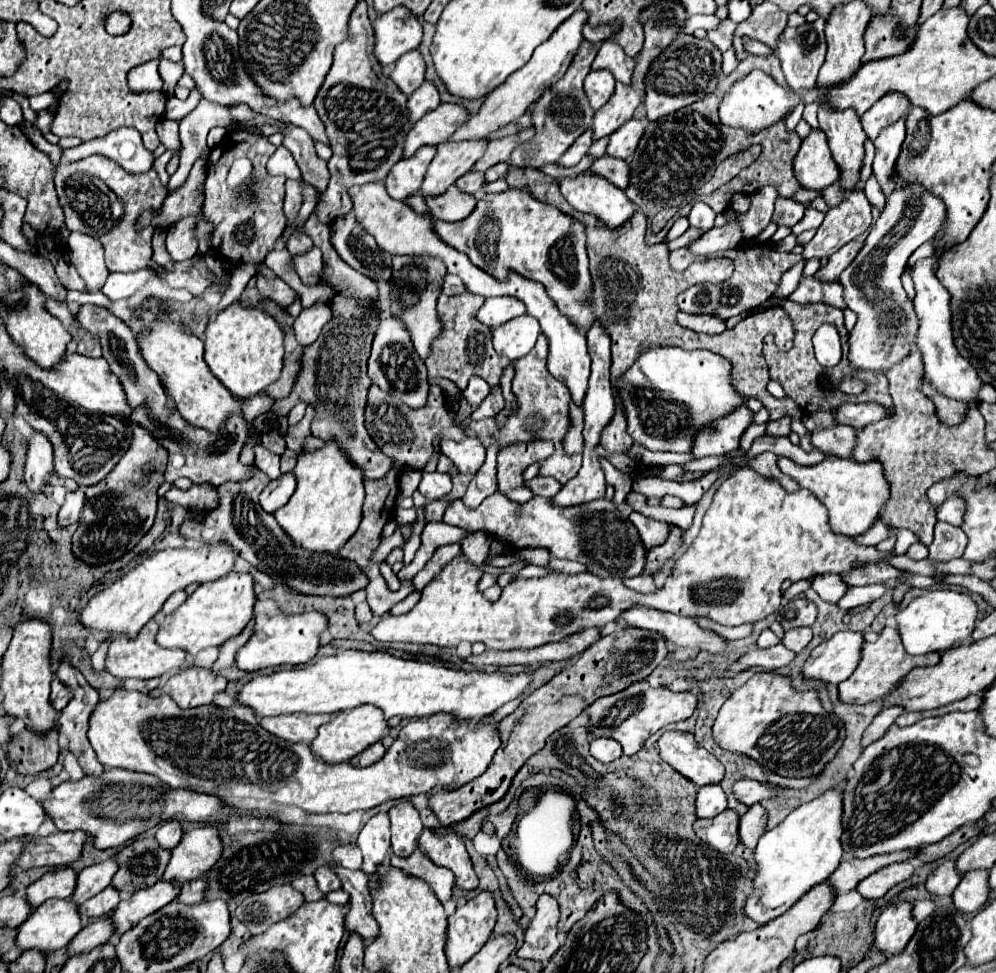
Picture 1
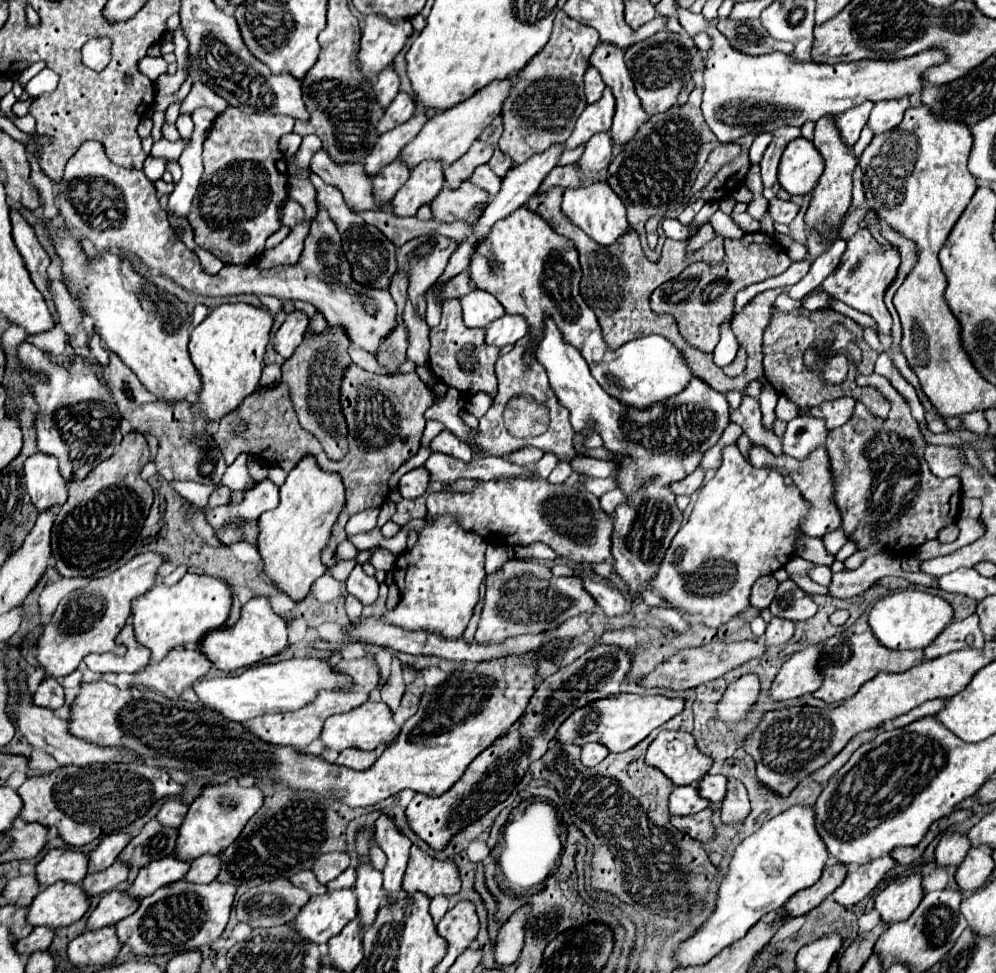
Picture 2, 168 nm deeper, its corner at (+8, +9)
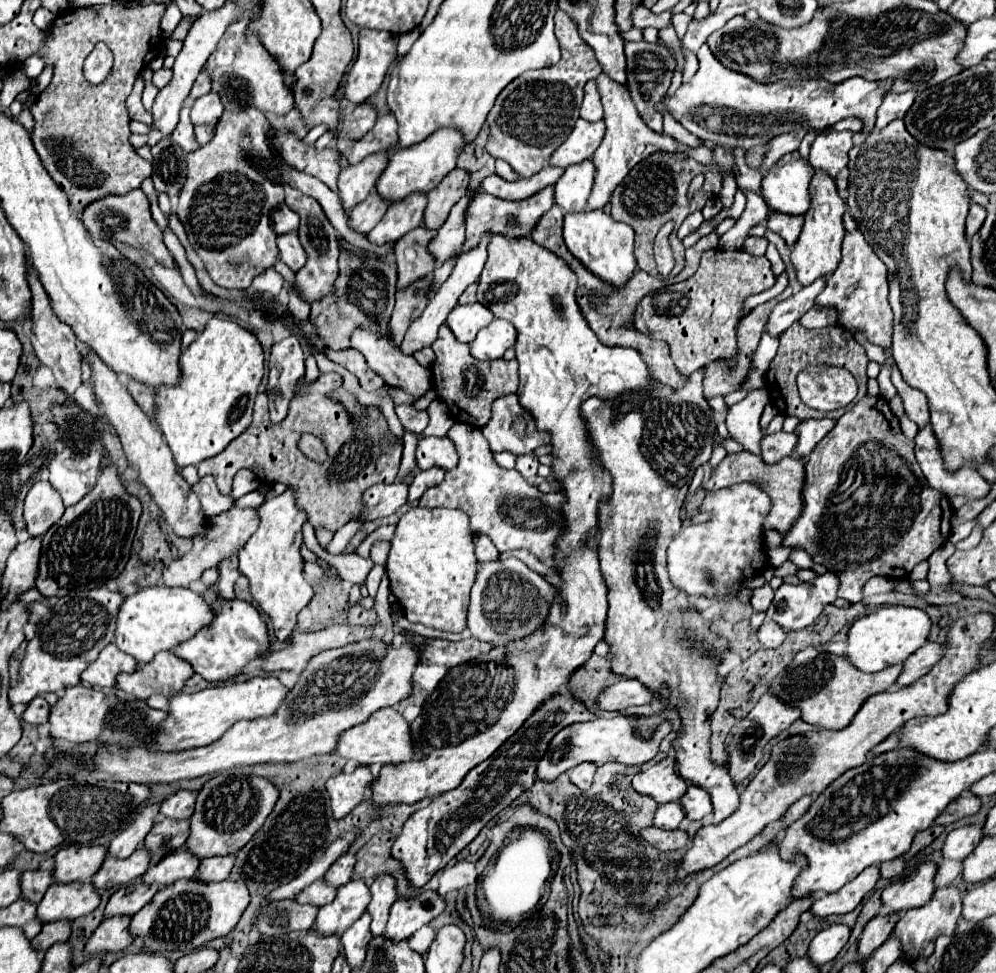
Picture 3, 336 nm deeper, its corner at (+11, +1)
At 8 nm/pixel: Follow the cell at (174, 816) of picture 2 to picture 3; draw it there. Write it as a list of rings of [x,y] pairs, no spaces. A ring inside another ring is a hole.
[[[178,791],[160,805],[160,813],[168,819],[190,819],[194,813],[196,791]]]

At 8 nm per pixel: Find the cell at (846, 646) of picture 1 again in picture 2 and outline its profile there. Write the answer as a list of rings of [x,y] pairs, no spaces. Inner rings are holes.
[[[809,645],[801,653],[795,653],[781,665],[771,689],[771,701],[789,701],[803,697],[821,687],[821,673],[817,673],[817,645]]]

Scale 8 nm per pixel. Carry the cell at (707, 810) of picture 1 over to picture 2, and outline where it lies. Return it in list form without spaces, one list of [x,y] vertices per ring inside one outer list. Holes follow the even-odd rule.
[[[691,785],[689,787],[675,787],[669,795],[669,813],[671,815],[679,815],[679,817],[693,815],[693,813],[703,811],[707,805],[709,803],[701,801],[701,795]]]

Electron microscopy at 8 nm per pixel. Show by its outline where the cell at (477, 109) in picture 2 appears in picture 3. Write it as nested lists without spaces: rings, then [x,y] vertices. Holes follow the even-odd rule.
[[[438,129],[438,133],[426,137],[422,145],[414,145],[414,149],[398,149],[390,157],[390,163],[382,173],[382,177],[378,179],[376,189],[382,197],[390,201],[400,201],[414,191],[428,193],[442,181],[442,177],[446,177],[446,173],[450,173],[456,167],[460,151],[462,151],[462,133],[458,133],[458,129]]]

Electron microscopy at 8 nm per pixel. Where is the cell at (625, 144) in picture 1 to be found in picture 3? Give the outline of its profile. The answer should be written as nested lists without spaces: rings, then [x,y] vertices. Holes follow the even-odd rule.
[[[586,159],[582,165],[566,167],[566,173],[556,183],[554,201],[568,213],[584,211],[586,197],[594,187],[594,161]]]

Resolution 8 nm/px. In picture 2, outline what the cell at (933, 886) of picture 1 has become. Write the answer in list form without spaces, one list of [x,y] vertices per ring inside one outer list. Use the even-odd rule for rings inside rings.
[[[947,831],[937,849],[935,849],[935,859],[939,865],[943,867],[949,867],[949,865],[961,865],[961,861],[965,859],[967,851],[971,849],[969,845],[971,841],[967,839],[967,835],[963,833],[957,833],[957,831]]]

